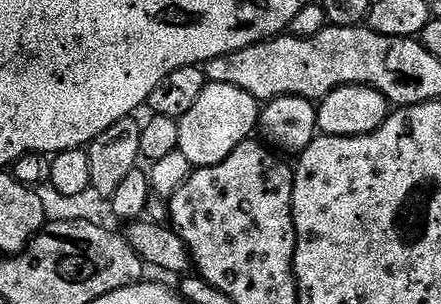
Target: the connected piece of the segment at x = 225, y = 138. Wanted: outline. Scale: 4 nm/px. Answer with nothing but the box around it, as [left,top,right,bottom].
[179,83,259,169]

